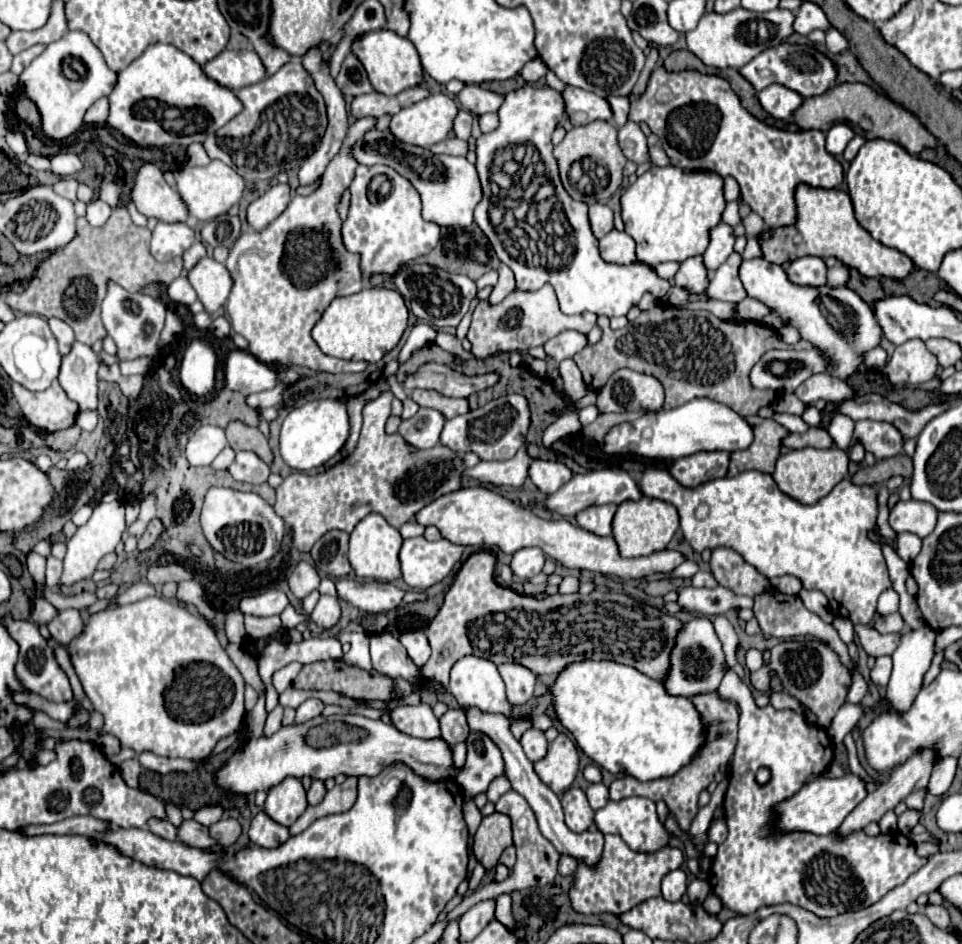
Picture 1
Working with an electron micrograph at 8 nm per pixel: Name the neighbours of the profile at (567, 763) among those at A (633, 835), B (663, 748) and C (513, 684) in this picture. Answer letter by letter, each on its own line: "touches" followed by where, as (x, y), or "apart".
A: apart
B: touches (572, 738)
C: apart

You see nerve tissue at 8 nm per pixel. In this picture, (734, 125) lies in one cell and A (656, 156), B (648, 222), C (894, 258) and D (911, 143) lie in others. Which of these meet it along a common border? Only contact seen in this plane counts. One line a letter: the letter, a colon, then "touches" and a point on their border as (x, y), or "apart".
A: touches (665, 153)
B: touches (696, 170)
C: touches (795, 201)
D: touches (814, 129)

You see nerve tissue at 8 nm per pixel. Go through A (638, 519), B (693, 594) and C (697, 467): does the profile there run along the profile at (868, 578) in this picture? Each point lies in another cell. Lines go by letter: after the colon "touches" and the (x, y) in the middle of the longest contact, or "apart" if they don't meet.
A: touches (669, 503)
B: apart
C: touches (696, 485)

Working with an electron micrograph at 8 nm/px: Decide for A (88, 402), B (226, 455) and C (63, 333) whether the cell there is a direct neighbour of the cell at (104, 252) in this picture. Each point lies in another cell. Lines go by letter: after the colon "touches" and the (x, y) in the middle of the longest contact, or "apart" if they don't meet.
A: touches (83, 342)
B: apart
C: touches (67, 323)

